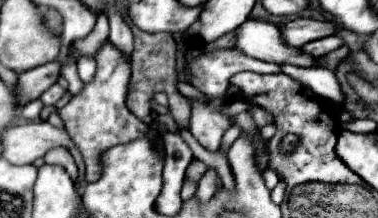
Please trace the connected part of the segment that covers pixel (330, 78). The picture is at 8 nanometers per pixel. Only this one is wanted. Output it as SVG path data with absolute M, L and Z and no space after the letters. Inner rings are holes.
M281 66L283 74L293 78L295 82L307 86L317 96L327 98L331 102L343 102L343 94L335 80L335 74L329 68L297 68L297 66Z

